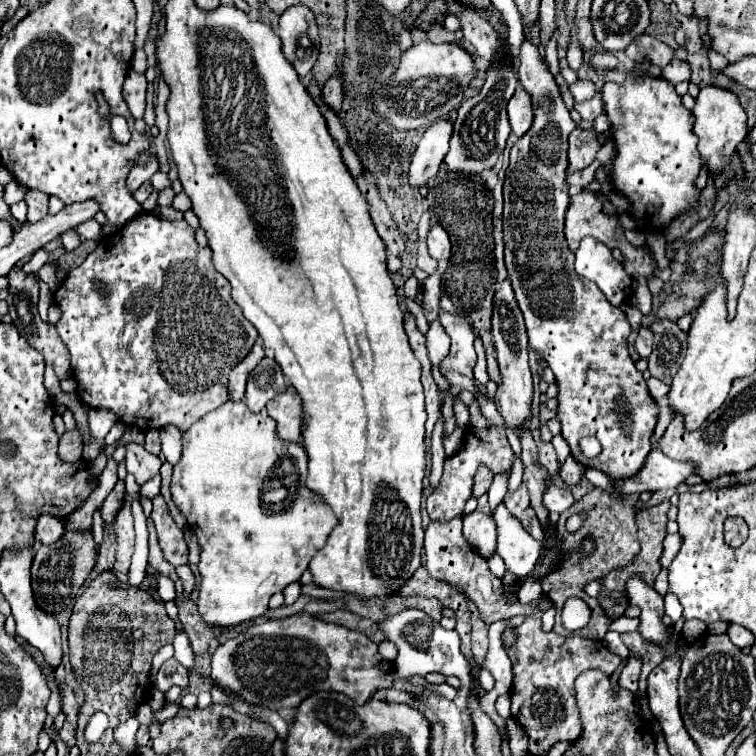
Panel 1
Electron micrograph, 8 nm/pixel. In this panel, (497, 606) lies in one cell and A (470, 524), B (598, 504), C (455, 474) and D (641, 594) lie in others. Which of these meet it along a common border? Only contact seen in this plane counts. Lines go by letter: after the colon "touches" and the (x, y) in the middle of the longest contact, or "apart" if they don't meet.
A: touches (467, 540)
B: touches (547, 598)
C: touches (445, 521)
D: apart

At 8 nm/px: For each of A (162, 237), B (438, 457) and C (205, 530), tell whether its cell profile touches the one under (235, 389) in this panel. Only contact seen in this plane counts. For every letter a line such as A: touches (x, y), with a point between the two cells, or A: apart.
A: touches (232, 369)
B: apart
C: touches (235, 401)

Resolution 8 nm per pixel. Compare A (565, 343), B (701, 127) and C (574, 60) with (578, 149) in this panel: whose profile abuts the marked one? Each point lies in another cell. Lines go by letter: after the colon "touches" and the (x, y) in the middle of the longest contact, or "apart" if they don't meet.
A: touches (567, 149)
B: apart
C: apart

